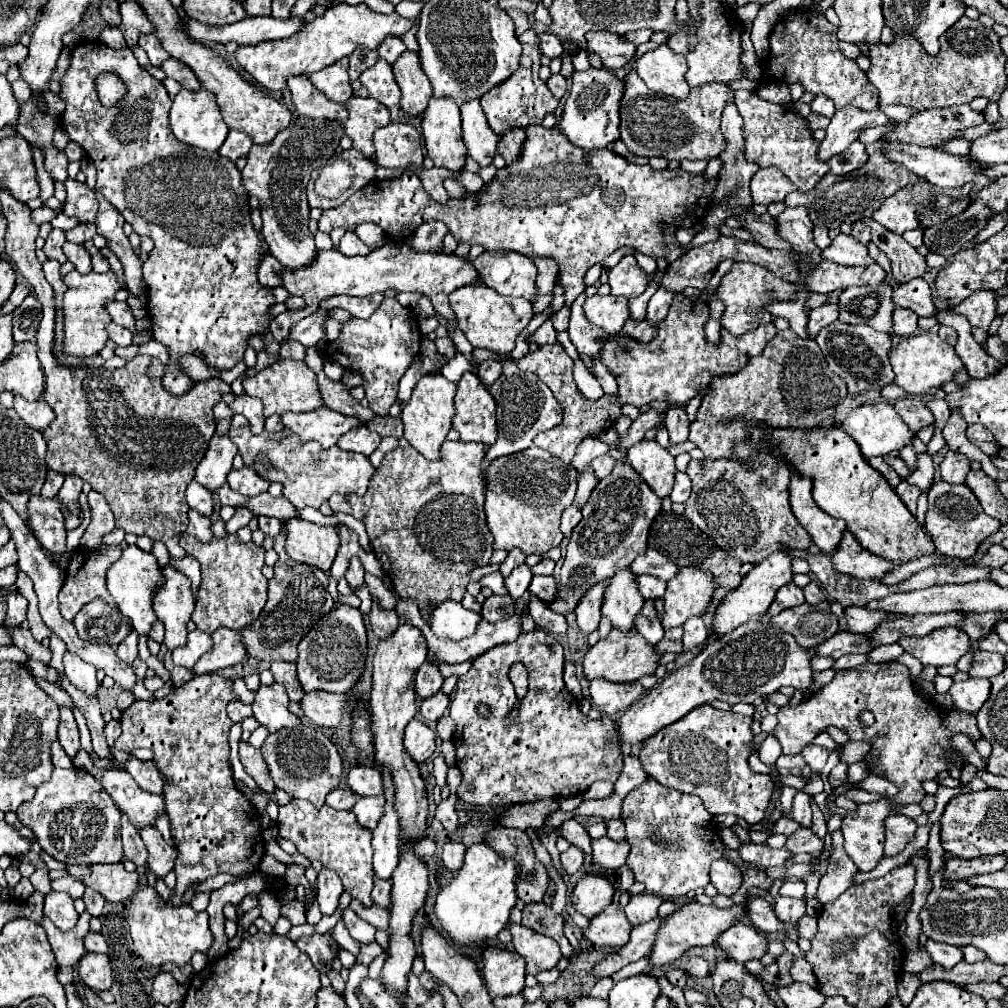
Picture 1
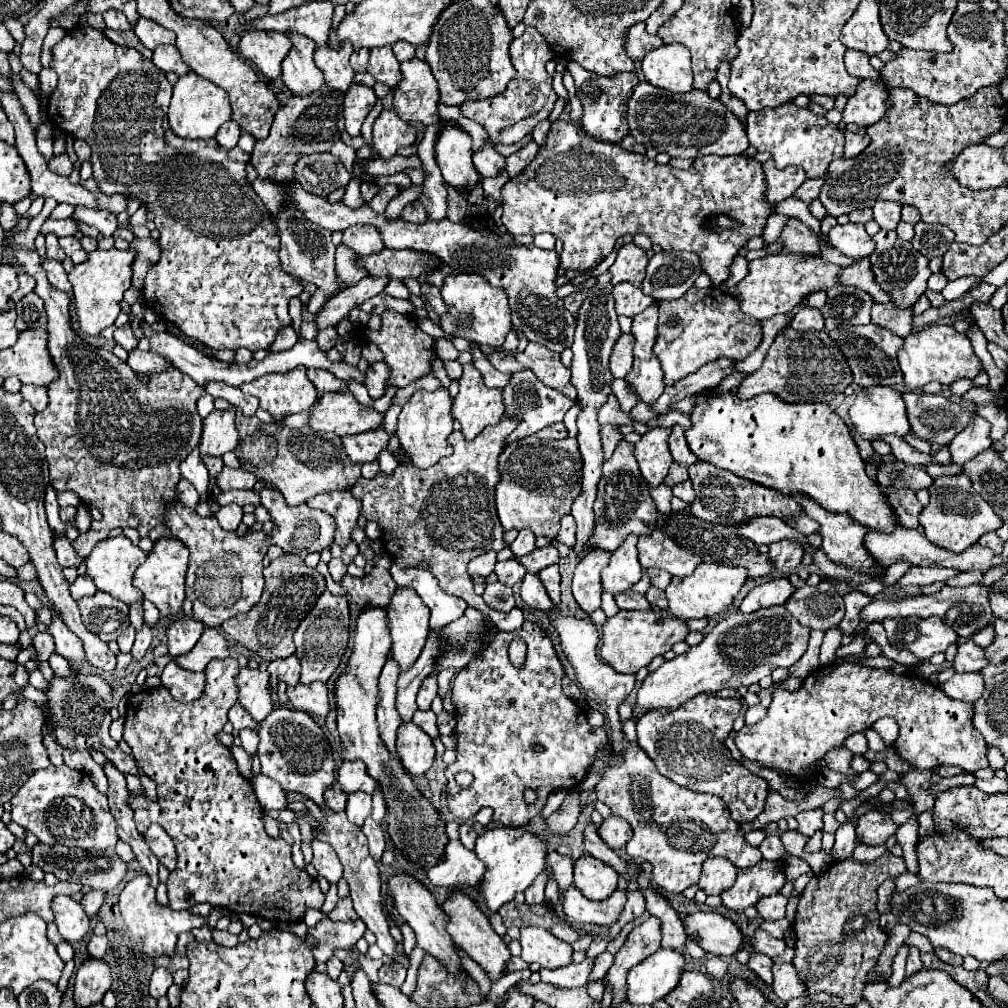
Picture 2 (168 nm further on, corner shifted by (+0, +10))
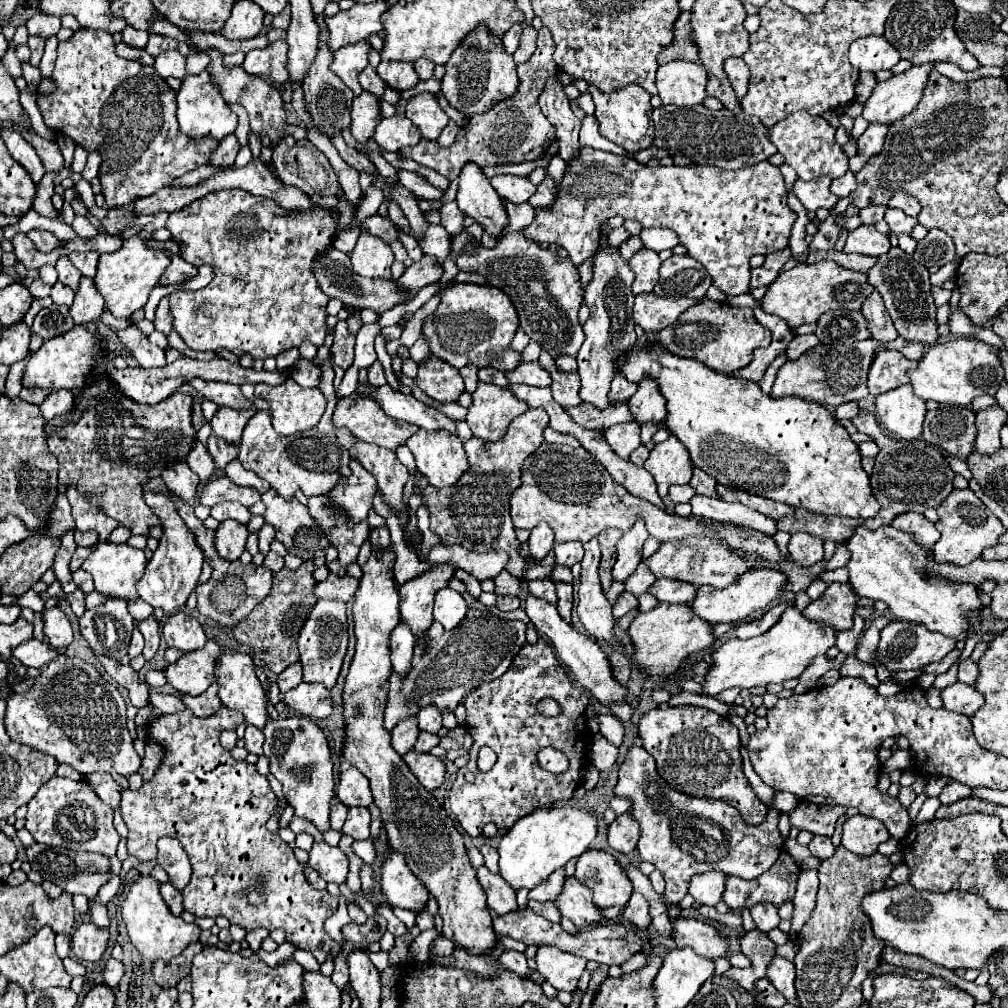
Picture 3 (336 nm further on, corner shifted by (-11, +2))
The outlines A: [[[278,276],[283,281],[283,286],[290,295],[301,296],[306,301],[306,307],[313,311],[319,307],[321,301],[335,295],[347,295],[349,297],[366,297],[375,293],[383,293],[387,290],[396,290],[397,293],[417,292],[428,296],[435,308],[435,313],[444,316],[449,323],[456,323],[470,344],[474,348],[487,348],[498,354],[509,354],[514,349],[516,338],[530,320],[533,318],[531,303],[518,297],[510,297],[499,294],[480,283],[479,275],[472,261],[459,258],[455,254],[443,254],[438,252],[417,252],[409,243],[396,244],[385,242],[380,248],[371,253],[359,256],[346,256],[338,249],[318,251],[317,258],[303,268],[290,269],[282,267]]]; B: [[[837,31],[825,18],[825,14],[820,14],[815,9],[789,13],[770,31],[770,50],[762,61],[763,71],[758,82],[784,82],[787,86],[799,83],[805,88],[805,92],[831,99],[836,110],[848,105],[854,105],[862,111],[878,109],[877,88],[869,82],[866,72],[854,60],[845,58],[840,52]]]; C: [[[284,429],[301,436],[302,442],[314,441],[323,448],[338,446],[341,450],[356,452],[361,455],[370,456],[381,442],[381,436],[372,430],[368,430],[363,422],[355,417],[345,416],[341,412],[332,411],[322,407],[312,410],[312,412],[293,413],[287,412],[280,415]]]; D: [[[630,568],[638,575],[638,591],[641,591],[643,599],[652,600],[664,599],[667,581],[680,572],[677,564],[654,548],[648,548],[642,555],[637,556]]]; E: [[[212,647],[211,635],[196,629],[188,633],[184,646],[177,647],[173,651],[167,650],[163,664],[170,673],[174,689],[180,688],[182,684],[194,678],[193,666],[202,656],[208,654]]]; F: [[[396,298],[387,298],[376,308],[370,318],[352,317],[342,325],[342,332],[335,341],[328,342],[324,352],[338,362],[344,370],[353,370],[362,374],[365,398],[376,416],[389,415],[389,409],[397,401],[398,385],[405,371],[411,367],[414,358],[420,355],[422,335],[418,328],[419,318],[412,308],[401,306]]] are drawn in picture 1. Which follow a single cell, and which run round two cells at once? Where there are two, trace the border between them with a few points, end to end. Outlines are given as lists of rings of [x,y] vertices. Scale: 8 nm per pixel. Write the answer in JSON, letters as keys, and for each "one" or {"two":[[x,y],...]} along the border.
{"A":{"two":[[479,283],[468,283],[458,287],[448,297],[450,310],[456,322]]},"B":"one","C":{"two":[[364,425],[349,429],[336,444]]},"D":{"two":[[638,575],[644,573],[654,575],[665,583]]},"E":{"two":[[172,651],[171,659],[178,665],[191,670]]},"F":"one"}

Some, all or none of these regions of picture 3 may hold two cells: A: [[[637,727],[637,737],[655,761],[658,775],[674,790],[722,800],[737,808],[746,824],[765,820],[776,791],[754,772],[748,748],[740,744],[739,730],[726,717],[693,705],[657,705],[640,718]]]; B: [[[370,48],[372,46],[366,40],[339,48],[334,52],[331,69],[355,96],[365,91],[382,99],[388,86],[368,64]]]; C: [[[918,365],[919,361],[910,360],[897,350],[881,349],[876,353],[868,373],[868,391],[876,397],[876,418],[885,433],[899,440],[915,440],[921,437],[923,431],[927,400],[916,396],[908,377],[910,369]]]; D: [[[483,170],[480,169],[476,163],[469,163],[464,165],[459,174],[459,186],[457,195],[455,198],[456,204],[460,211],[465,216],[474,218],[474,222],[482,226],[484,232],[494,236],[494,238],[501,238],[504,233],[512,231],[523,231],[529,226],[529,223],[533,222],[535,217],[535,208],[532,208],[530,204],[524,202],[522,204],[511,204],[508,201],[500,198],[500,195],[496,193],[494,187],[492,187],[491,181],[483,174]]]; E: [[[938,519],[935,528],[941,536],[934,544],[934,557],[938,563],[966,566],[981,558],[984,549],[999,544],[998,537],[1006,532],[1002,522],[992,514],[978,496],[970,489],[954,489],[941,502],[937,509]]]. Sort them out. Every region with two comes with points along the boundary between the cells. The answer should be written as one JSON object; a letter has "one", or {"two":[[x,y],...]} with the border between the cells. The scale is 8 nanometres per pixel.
{"A":{"two":[[741,744],[739,747],[741,771],[747,779],[749,786],[769,806]]},"B":{"two":[[368,64],[358,75],[359,85],[363,90]]},"C":{"two":[[908,383],[903,383],[876,397]]},"D":{"two":[[505,201],[504,207],[508,220],[504,229],[505,232]]},"E":"one"}

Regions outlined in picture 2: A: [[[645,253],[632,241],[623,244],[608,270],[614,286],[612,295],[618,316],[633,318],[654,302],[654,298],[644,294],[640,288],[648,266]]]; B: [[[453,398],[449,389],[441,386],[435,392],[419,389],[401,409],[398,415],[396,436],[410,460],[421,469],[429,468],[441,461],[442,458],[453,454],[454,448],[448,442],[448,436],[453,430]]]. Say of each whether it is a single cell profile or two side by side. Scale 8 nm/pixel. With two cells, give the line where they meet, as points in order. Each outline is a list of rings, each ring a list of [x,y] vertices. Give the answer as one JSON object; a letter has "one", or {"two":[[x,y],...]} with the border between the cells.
{"A":{"two":[[614,286],[620,281],[628,281],[639,288]]},"B":"one"}

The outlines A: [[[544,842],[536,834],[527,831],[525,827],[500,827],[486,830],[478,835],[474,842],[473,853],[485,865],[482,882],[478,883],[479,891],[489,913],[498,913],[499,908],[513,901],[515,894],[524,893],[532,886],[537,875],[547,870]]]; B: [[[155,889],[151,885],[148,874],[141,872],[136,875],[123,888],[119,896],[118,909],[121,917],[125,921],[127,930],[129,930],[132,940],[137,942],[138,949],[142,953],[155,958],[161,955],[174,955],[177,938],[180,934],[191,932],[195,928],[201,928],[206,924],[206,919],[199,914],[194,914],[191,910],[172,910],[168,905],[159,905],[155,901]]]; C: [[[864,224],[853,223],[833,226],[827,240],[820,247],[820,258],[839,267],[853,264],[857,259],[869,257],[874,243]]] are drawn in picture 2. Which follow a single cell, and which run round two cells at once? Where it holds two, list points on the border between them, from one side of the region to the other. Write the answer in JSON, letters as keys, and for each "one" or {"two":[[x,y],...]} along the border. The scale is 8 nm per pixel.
{"A":"one","B":"one","C":{"two":[[825,241],[846,256],[856,260]]}}

